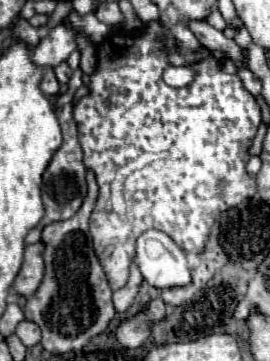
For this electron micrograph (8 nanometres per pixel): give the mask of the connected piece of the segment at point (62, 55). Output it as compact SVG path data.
M66 24L56 26L34 48L34 62L38 66L58 66L60 62L68 60L68 56L78 48L78 44L74 42L76 36L78 30L72 30Z

